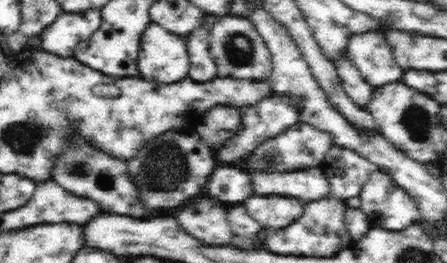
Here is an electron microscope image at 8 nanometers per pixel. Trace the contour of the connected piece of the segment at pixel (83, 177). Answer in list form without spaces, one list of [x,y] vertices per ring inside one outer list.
[[[77,147],[73,151],[60,155],[52,171],[52,179],[59,185],[79,197],[86,197],[97,202],[103,211],[129,215],[137,219],[153,215],[153,209],[145,207],[131,177],[128,162],[94,151],[94,149],[84,149],[84,147],[81,149]]]

